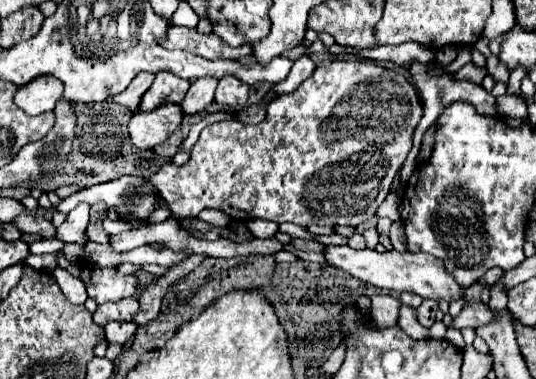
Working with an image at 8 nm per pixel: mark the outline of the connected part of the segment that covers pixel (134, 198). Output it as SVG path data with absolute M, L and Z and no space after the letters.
M121 176L117 180L83 188L81 192L61 198L53 208L57 212L69 214L79 202L87 202L89 206L97 202L105 202L107 208L117 208L117 214L133 214L137 218L145 218L155 210L157 204L157 188L139 176Z

